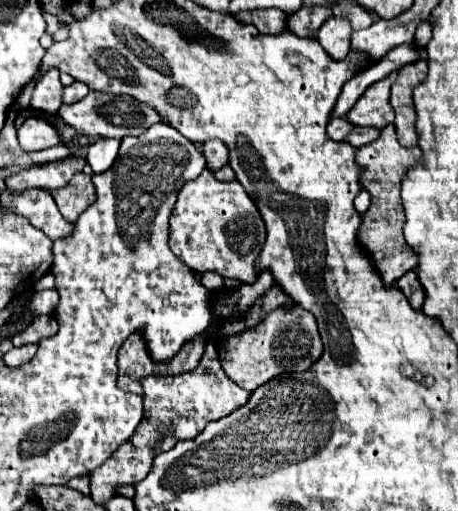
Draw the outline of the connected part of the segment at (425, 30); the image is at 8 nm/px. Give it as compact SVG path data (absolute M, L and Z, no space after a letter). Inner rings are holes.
M422 21L416 29L416 45L426 47L426 43L430 41L430 35L432 35L432 25L428 21Z

